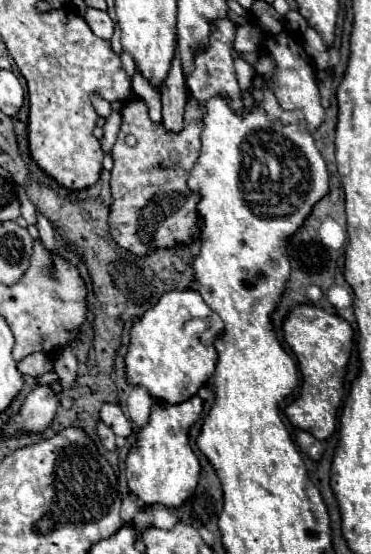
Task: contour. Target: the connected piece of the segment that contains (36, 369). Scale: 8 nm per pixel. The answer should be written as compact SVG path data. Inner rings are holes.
M31 353L25 359L19 361L19 371L21 375L33 375L33 377L41 377L47 371L53 369L53 359L45 353Z

